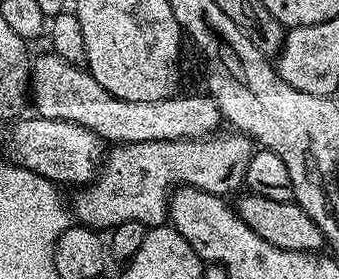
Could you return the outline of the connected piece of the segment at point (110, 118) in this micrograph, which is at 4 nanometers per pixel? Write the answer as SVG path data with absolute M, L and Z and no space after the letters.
M51 52L33 59L30 75L30 98L39 117L66 120L82 128L90 128L90 132L94 132L108 144L203 138L211 135L214 130L214 103L211 98L200 94L188 94L185 98L173 96L149 102L122 100L106 92L106 88L102 88L102 84L98 84L98 80L94 80L94 76L84 66L70 65Z

